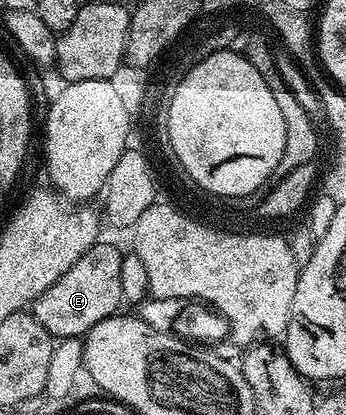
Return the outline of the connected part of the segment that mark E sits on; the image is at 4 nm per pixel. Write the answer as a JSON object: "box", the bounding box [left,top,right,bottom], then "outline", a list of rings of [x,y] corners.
{"box":[31,240,123,339],"outline":[[[98,240],[92,245],[71,268],[63,271],[43,295],[39,295],[31,303],[31,312],[43,327],[55,339],[84,338],[86,333],[95,327],[95,323],[103,323],[103,319],[114,316],[117,309],[123,305],[123,253],[117,250],[111,242]]]}

